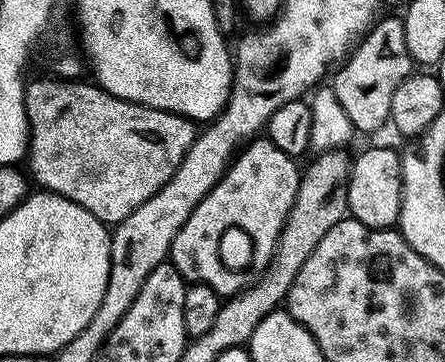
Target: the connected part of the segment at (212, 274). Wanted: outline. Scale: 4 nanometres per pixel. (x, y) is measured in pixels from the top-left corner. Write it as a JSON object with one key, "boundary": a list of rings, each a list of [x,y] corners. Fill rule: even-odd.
{"boundary":[[[266,138],[252,139],[232,159],[217,186],[213,186],[213,190],[201,198],[171,243],[169,263],[183,275],[184,280],[207,284],[220,298],[243,291],[244,273],[232,272],[219,257],[221,234],[230,228],[245,230],[255,244],[256,257],[260,261],[263,259],[263,262],[270,261],[297,194],[301,168],[295,164],[298,164],[296,157],[285,154],[285,150],[277,150],[277,146]]]}

